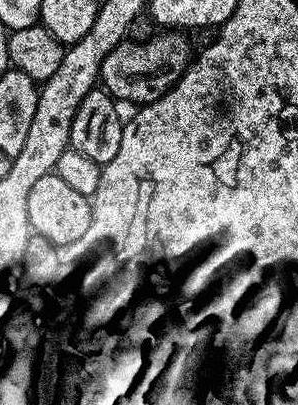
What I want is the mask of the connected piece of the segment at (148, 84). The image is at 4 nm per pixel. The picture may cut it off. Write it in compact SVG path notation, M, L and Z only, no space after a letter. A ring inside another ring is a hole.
M161 31L158 37L153 37L150 41L133 41L134 39L122 41L121 44L112 49L101 64L99 81L103 86L104 92L108 93L110 97L118 102L141 101L137 103L148 103L159 100L165 90L171 89L176 85L179 78L182 77L191 64L189 41L184 36L188 37L181 31Z

